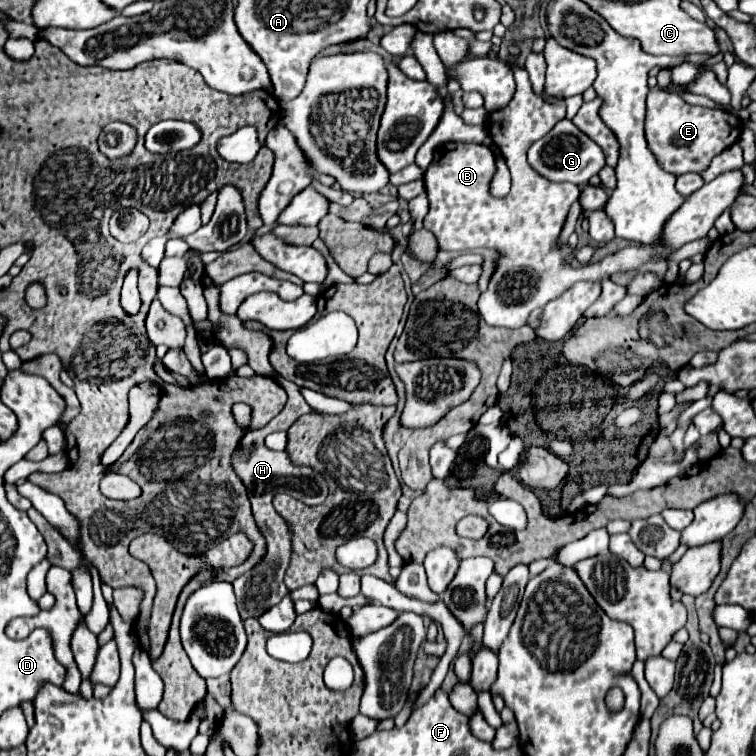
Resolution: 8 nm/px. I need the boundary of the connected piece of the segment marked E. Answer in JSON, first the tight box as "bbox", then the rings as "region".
{"bbox":[646,90,738,174],"region":[[[650,90],[648,94],[646,140],[662,168],[666,168],[672,174],[704,172],[716,154],[720,154],[738,140],[738,124],[738,118],[730,112],[692,106],[684,102],[678,94],[668,94],[662,90]]]}

